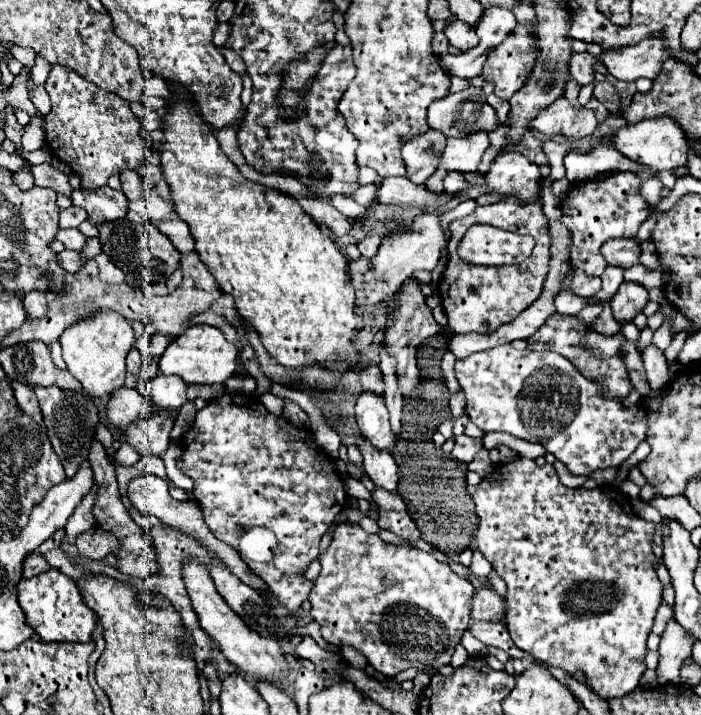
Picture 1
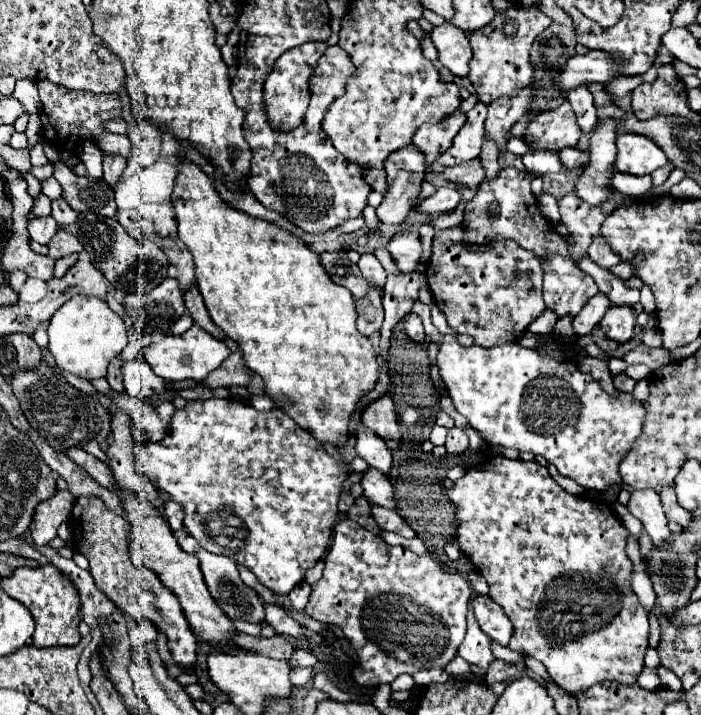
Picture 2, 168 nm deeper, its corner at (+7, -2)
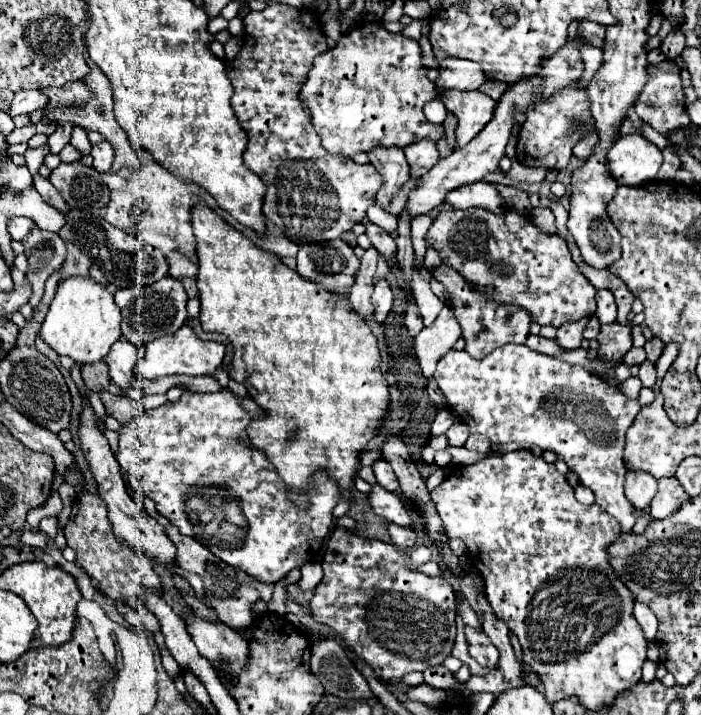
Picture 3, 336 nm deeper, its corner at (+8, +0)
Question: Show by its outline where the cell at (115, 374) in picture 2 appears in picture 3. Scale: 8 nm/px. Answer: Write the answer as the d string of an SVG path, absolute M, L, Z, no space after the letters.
M104 360L96 362L96 364L84 364L82 366L82 378L86 382L86 386L94 392L98 390L108 390L112 394L122 394L120 386L116 386L108 374L108 364Z

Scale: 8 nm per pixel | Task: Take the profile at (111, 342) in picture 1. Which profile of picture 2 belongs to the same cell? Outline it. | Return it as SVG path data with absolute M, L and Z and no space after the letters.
M83 294L69 298L69 302L65 302L57 314L53 314L47 334L49 350L55 356L57 364L63 370L87 380L103 378L109 362L127 346L127 328L121 316L117 316L105 300Z

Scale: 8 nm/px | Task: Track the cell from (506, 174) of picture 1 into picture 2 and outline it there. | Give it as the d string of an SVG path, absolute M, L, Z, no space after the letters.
M515 168L501 170L499 178L491 182L481 182L473 200L463 208L463 228L465 228L465 246L489 246L495 240L515 240L521 248L533 252L543 266L543 300L549 310L563 316L575 316L581 312L585 302L593 298L599 290L593 278L583 274L567 252L567 242L553 230L553 226L541 214L535 196L531 194L529 172L519 172Z

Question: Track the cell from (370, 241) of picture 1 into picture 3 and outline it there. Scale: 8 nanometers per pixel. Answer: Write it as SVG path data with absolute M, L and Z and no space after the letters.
M384 278L378 280L378 282L374 284L374 294L372 294L372 304L374 304L374 308L376 308L376 312L374 312L376 322L382 324L382 322L386 320L388 312L391 311L393 300L393 292L390 284L388 284Z

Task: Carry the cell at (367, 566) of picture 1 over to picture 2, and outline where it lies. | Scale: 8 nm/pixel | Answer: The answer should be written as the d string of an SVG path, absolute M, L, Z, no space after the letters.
M341 520L325 554L325 568L319 582L315 582L305 612L323 624L339 626L357 652L357 668L353 678L361 686L391 684L399 674L415 674L423 668L447 666L465 638L465 614L471 600L471 586L457 574L441 568L433 554L415 554L405 546L389 546L379 536L367 532L357 522Z

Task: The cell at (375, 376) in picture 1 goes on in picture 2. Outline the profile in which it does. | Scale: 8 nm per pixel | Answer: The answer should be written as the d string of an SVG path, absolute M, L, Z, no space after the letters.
M389 394L369 404L369 408L363 412L363 424L369 430L373 430L373 434L379 434L379 438L385 438L385 444L391 450L395 450L401 444L397 412Z

